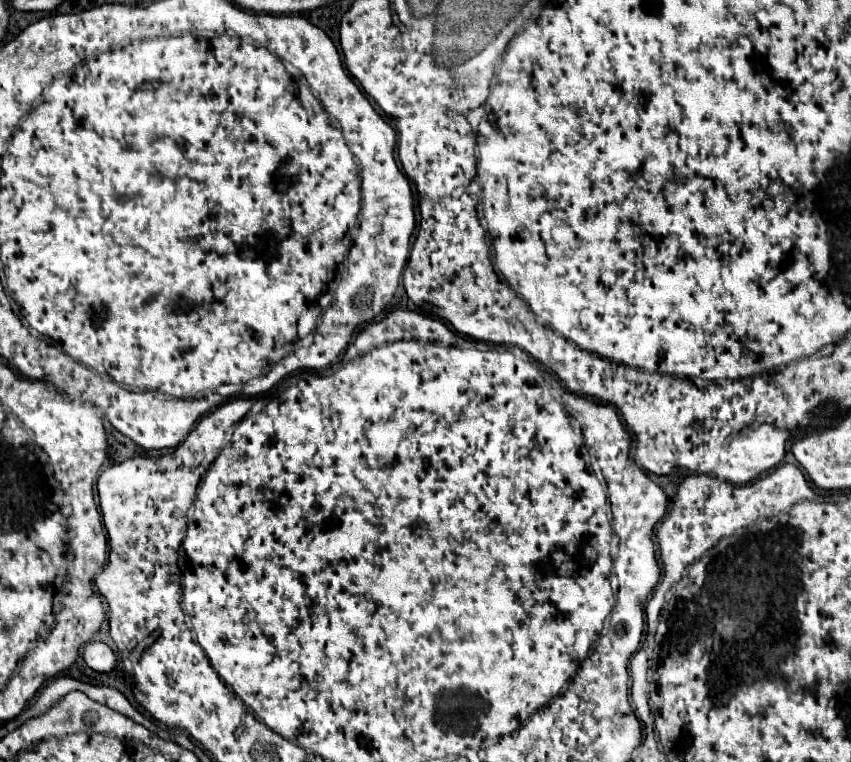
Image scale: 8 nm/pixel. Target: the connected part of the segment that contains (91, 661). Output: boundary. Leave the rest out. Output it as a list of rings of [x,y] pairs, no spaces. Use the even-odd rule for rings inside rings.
[[[90,640],[84,644],[82,658],[96,672],[110,672],[116,666],[116,656],[114,656],[112,648],[108,644],[96,642],[96,640]]]

